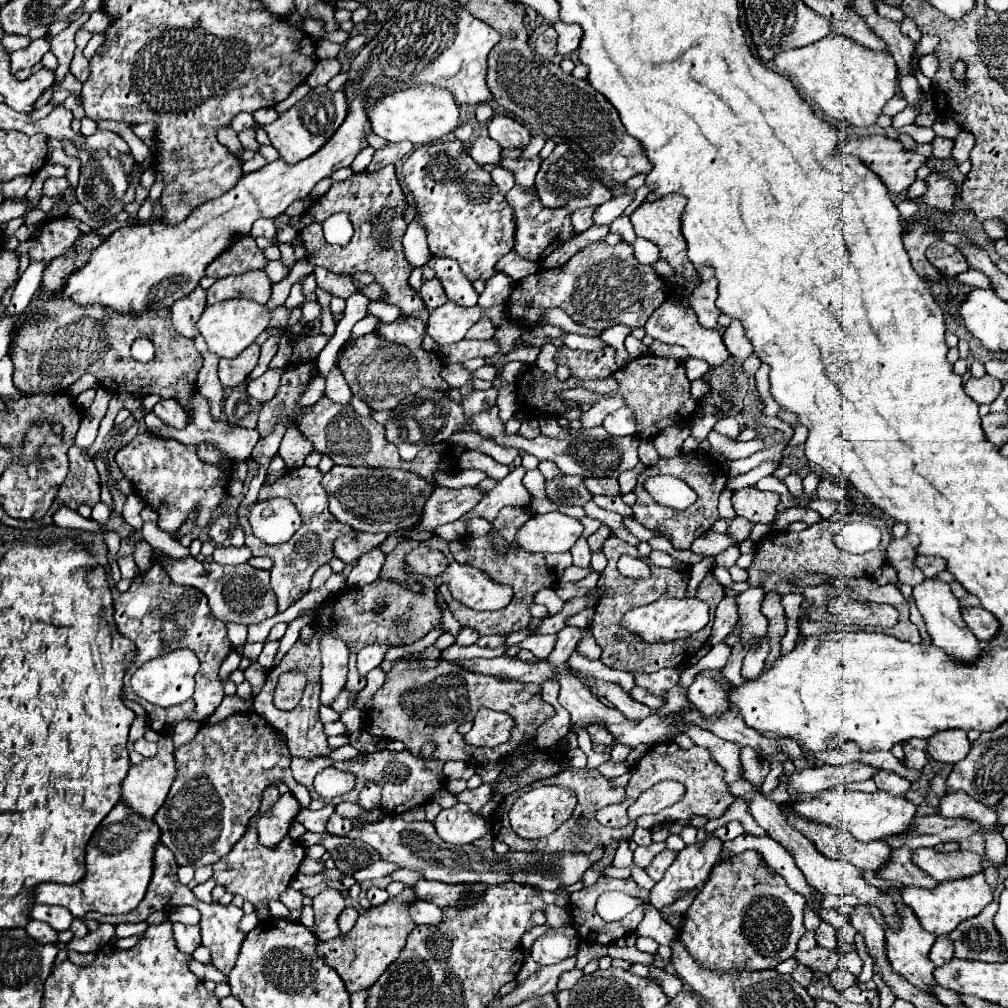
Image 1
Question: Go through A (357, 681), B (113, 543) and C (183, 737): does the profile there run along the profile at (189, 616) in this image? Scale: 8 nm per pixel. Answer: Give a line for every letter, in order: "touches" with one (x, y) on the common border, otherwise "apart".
A: apart
B: apart
C: touches (182, 721)

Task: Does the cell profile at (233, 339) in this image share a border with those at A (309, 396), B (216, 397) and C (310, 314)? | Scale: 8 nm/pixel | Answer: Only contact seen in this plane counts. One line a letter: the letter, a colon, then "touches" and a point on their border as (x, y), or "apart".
A: apart
B: touches (209, 350)
C: apart

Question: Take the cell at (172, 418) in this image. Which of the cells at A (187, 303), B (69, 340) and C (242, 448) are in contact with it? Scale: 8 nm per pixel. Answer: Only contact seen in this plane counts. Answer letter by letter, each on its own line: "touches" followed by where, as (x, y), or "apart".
A: apart
B: touches (177, 401)
C: touches (182, 427)

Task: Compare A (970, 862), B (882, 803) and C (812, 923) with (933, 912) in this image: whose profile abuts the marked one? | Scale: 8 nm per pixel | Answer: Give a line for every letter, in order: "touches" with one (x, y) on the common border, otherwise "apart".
A: touches (960, 878)
B: apart
C: apart

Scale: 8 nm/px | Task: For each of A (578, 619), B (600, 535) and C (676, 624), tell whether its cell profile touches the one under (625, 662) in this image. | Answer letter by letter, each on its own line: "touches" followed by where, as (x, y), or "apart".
A: touches (593, 617)
B: touches (605, 540)
C: touches (646, 605)

